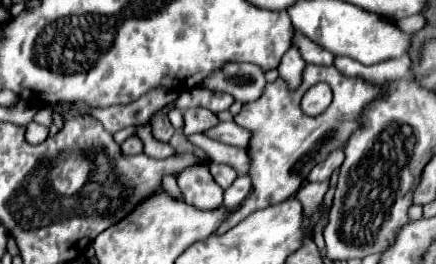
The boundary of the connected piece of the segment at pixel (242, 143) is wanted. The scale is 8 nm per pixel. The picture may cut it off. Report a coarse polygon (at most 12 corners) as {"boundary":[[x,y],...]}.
{"boundary":[[219,123],[207,137],[249,151],[253,133],[237,123]]}

